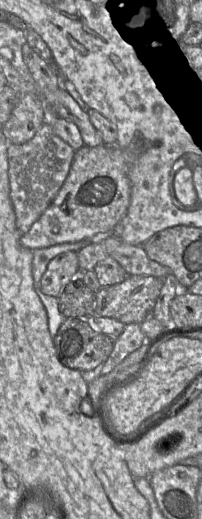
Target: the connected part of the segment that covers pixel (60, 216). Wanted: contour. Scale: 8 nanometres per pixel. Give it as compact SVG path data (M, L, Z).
M134 137L127 147L84 145L76 150L61 189L30 230L21 235L20 244L33 251L57 244L97 240L111 234L114 226L126 214L131 198L129 170L143 152L141 137Z

